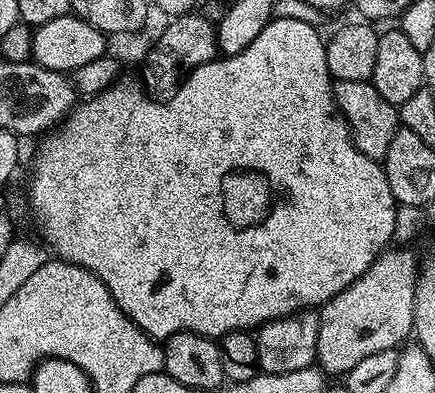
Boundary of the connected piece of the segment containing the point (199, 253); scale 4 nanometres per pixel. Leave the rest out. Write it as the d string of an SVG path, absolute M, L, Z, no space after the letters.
M274 18L269 21L267 26L263 26L263 31L259 34L259 38L255 38L255 42L251 42L251 46L247 46L247 50L243 50L234 56L222 55L218 59L210 60L209 63L193 69L182 79L179 87L172 95L162 99L165 100L162 104L157 101L160 99L150 98L140 87L137 89L133 84L116 82L96 96L82 99L74 107L73 111L64 120L60 121L52 131L40 137L39 143L41 145L37 148L37 161L33 164L33 185L29 188L29 196L33 199L33 216L37 219L37 228L41 231L42 238L50 245L45 244L51 249L54 257L63 259L75 266L83 266L88 272L99 277L107 286L111 298L115 298L115 302L123 310L123 314L127 314L127 318L131 318L131 322L138 324L154 340L164 342L170 336L180 332L194 332L200 336L220 338L226 336L229 332L256 330L267 322L290 316L292 312L316 309L331 298L335 298L335 294L339 294L339 290L351 286L351 282L358 280L371 266L371 262L375 262L375 258L390 247L393 240L393 231L395 230L395 214L399 207L397 199L391 194L391 186L387 186L384 167L378 161L367 158L367 154L363 154L358 150L353 144L353 133L349 131L348 122L345 121L344 116L338 114L337 102L333 98L335 81L329 75L329 67L327 66L326 41L323 36L321 40L320 34L313 27L314 25L310 22L299 22L299 18Z

